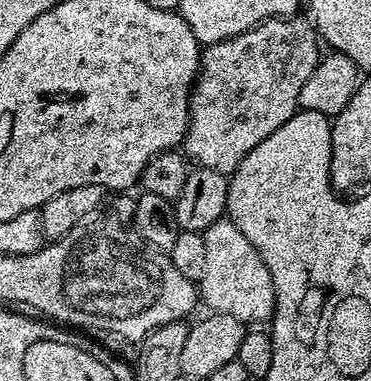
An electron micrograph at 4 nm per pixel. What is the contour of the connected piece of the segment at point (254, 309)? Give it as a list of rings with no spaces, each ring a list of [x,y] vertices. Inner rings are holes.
[[[225,218],[214,222],[202,234],[206,242],[206,274],[198,282],[198,296],[205,309],[218,314],[230,314],[230,318],[238,318],[245,326],[260,326],[271,321],[272,312],[276,308],[276,291],[270,278],[270,270],[266,270],[266,262],[250,246],[246,234],[238,230],[231,220]]]

